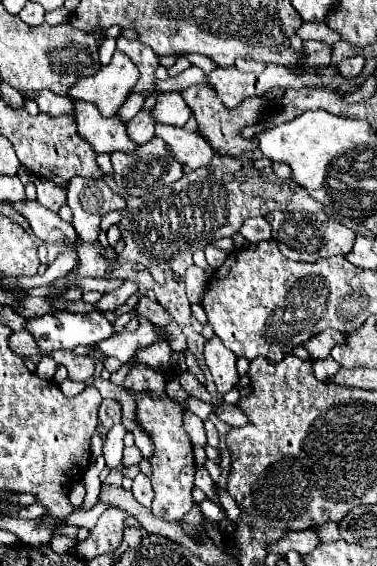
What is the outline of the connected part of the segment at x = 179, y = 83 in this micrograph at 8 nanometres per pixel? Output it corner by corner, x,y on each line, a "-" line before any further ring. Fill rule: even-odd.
190,66
190,68
186,69
177,77
168,78
164,81
157,79
154,86
157,92
172,92
182,91
192,85
206,82
207,76
205,73
196,66

